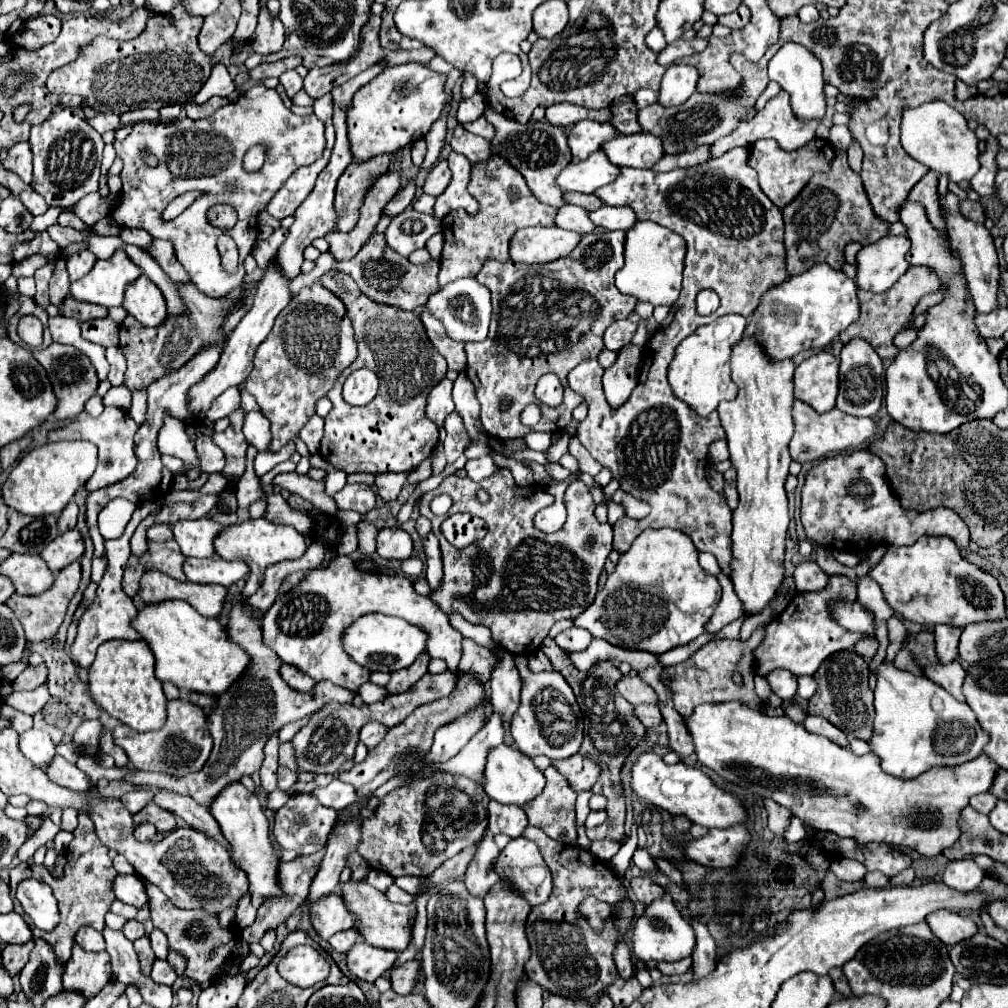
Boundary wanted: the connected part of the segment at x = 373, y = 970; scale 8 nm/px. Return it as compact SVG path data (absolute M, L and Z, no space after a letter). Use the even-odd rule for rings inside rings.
M359 941L347 953L347 967L355 977L373 983L393 967L395 959L397 959L395 951L383 951Z

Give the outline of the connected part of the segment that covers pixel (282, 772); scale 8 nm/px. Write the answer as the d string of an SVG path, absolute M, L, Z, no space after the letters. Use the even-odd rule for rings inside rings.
M279 767L277 779L279 779L277 787L279 787L279 789L283 789L283 791L287 791L287 789L297 781L297 773L295 773L295 771L287 771L285 767Z

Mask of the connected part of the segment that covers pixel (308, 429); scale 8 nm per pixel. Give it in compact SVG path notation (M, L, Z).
M311 417L309 423L301 429L299 433L301 441L307 445L309 453L319 453L319 443L321 443L321 437L323 437L323 421L321 417Z

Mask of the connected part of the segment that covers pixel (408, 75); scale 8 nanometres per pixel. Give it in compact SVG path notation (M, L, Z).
M405 63L385 69L373 81L363 85L355 93L353 105L347 111L347 137L353 163L363 163L377 155L397 151L425 137L447 101L447 95L443 93L445 79L445 75L425 69L425 65Z

